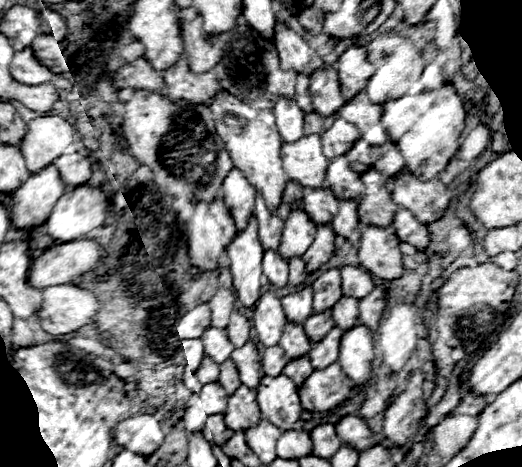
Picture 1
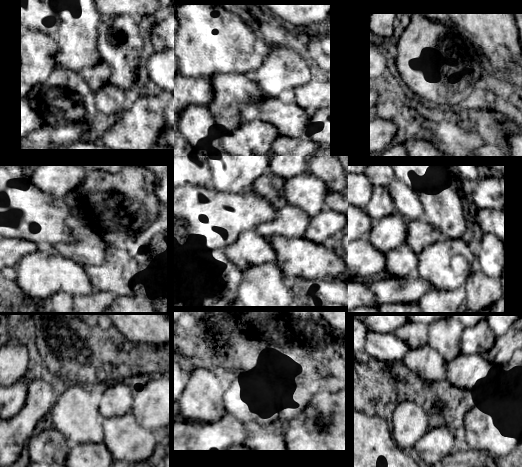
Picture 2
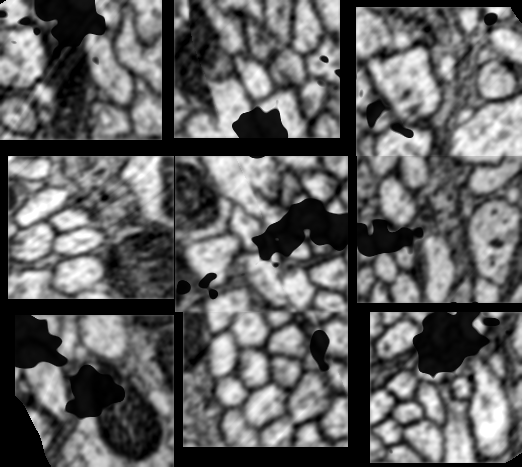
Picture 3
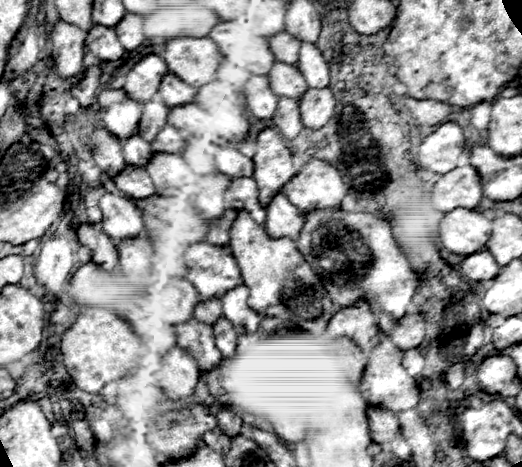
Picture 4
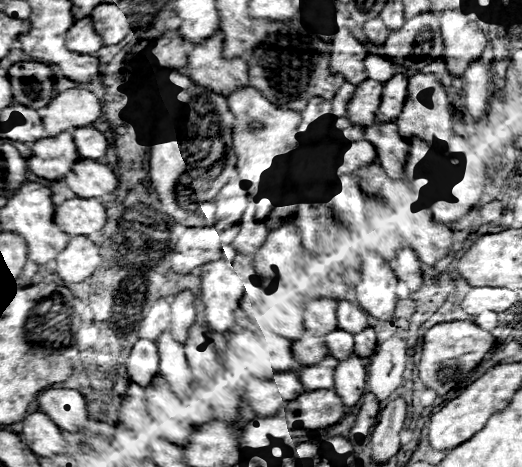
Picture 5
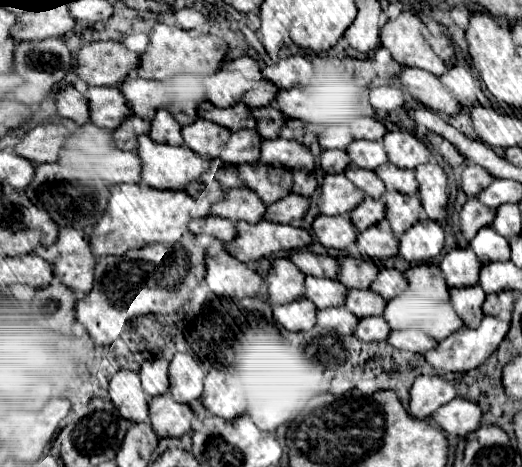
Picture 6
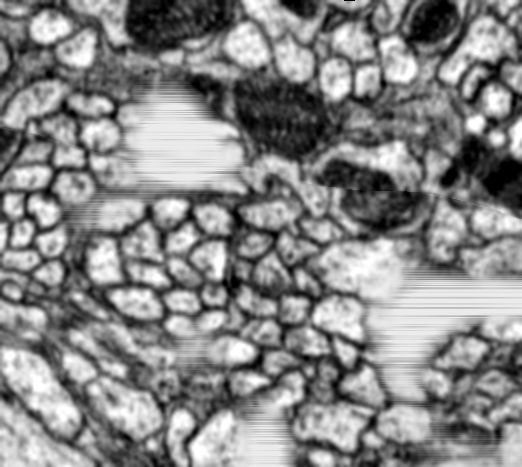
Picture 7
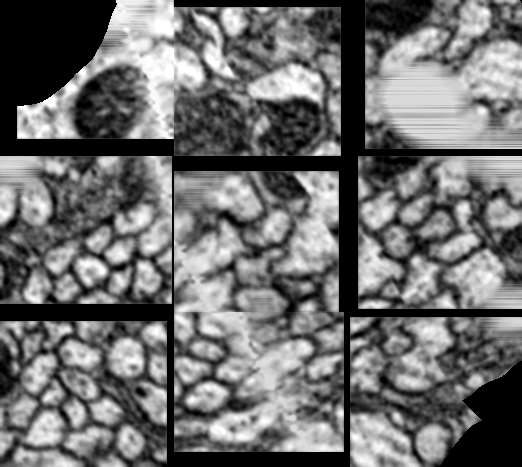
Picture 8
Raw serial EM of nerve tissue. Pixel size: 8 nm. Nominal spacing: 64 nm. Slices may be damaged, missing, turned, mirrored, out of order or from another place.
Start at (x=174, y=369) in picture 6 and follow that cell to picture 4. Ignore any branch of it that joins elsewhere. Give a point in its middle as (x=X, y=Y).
(x=463, y=230)

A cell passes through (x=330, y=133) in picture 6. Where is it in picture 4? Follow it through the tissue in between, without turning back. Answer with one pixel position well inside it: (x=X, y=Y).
(x=133, y=180)

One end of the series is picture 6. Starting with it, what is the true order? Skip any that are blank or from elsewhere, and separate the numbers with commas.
6, 7, 3, 8, 5, 1, 2, 4

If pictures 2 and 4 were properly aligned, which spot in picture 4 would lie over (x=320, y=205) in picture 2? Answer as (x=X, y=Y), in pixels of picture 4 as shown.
(x=218, y=183)

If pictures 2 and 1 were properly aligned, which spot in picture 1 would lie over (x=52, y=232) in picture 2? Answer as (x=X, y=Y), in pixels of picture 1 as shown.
(x=207, y=25)

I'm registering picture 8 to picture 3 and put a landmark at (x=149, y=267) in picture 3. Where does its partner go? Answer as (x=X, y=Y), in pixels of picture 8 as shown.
(x=207, y=127)

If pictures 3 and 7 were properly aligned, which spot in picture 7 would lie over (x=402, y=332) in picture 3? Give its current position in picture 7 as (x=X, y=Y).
(x=101, y=268)

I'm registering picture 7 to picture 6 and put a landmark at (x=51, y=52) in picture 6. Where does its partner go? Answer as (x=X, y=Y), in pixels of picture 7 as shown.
(x=467, y=443)

